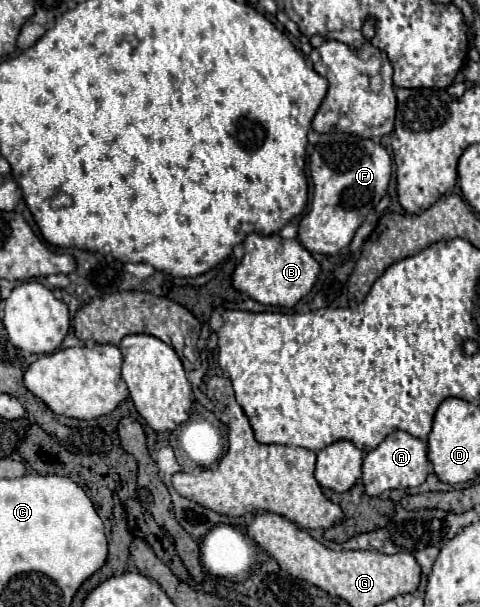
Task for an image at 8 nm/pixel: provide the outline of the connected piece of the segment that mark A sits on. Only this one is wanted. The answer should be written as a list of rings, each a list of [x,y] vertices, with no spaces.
[[[394,432],[376,450],[366,454],[362,464],[362,482],[368,496],[380,496],[386,490],[416,488],[424,484],[428,476],[428,468],[430,468],[430,460],[428,460],[426,442],[410,436],[408,432]]]

